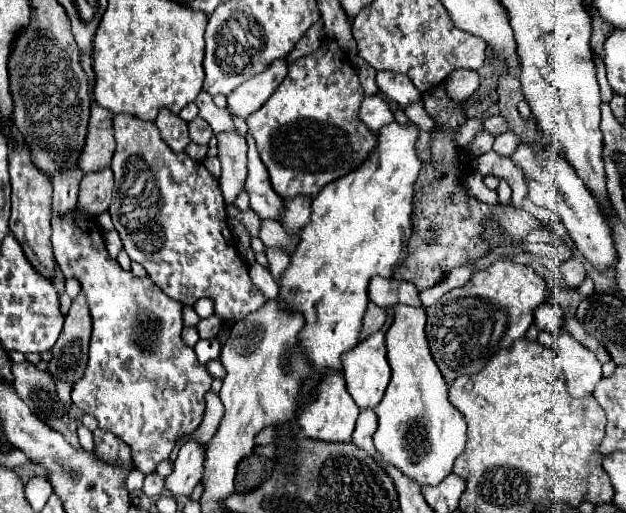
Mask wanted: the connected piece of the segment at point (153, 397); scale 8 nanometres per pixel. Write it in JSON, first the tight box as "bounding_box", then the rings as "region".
{"bounding_box":[52,209,212,473],"region":[[[78,209],[72,211],[72,213],[66,213],[66,215],[58,215],[52,219],[52,245],[54,245],[54,257],[64,273],[64,277],[74,277],[80,281],[82,285],[82,293],[86,295],[88,299],[88,309],[90,309],[90,315],[92,315],[92,337],[90,337],[90,359],[88,359],[88,367],[84,371],[84,377],[74,383],[74,389],[72,389],[72,401],[74,405],[78,405],[84,413],[96,417],[100,429],[106,429],[106,431],[112,431],[116,437],[120,437],[124,443],[130,445],[132,449],[132,459],[136,463],[136,467],[142,471],[142,473],[152,473],[156,471],[156,465],[162,461],[162,459],[168,459],[168,455],[172,453],[174,445],[176,445],[176,439],[180,435],[186,435],[186,433],[192,433],[200,423],[202,423],[202,417],[204,417],[204,411],[206,411],[206,405],[204,405],[204,395],[210,391],[210,383],[212,383],[212,377],[210,373],[206,371],[204,365],[198,363],[198,357],[194,353],[192,347],[188,347],[180,333],[182,333],[182,309],[184,305],[170,299],[166,293],[160,291],[160,287],[152,281],[152,279],[138,279],[132,275],[132,271],[124,271],[116,259],[112,259],[106,251],[106,245],[104,245],[104,235],[98,227],[96,221],[92,221],[94,217],[92,215],[86,215],[86,211]]]}

